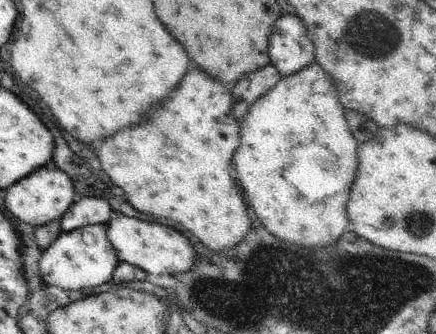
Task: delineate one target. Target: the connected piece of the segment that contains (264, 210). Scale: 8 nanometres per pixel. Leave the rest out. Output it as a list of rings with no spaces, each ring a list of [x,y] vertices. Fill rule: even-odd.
[[[314,61],[293,75],[281,76],[271,91],[249,107],[249,113],[243,117],[240,144],[233,155],[235,175],[249,199],[249,205],[273,237],[307,249],[325,247],[337,243],[349,223],[345,207],[357,173],[359,146],[347,125],[343,107],[339,105],[339,91],[335,91],[335,83],[327,71]]]

